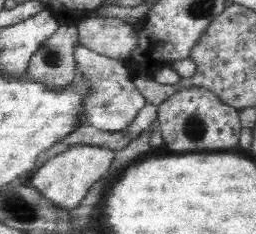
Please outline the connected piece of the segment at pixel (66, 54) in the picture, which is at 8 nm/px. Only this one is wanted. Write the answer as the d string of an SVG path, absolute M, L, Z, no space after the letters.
M77 24L59 26L59 29L31 56L26 76L53 90L77 81L74 54L77 45L79 45Z

